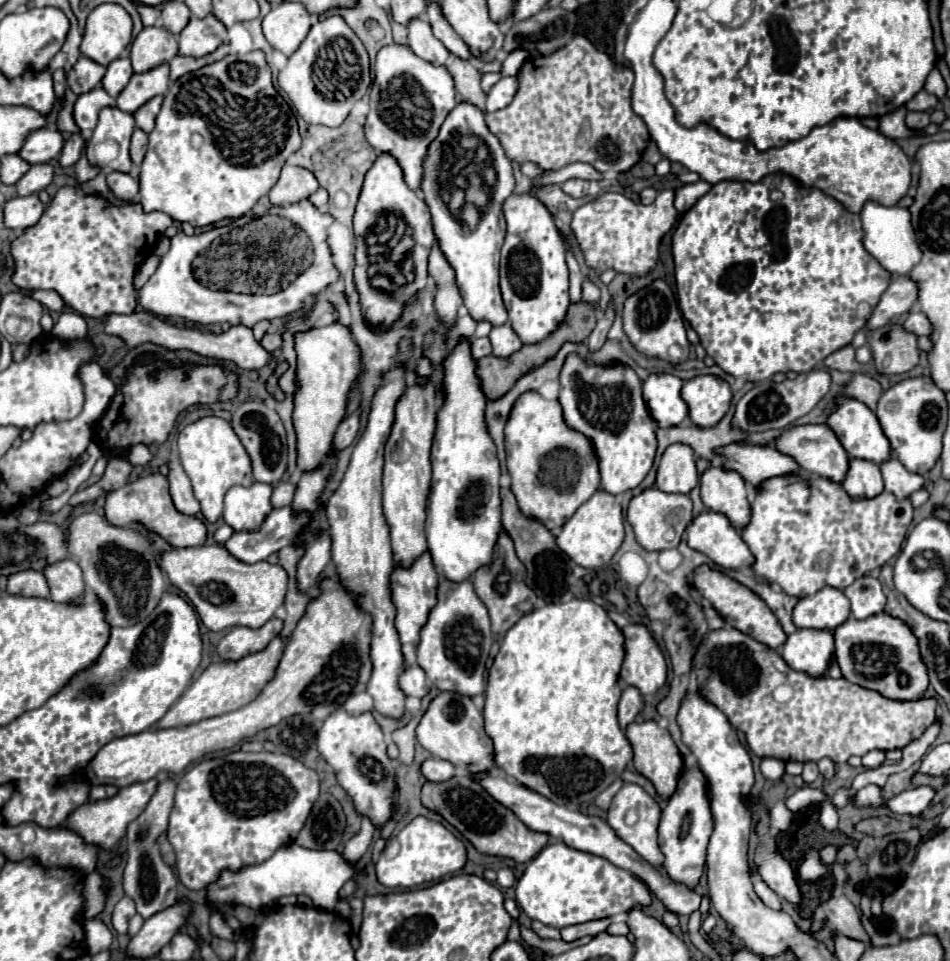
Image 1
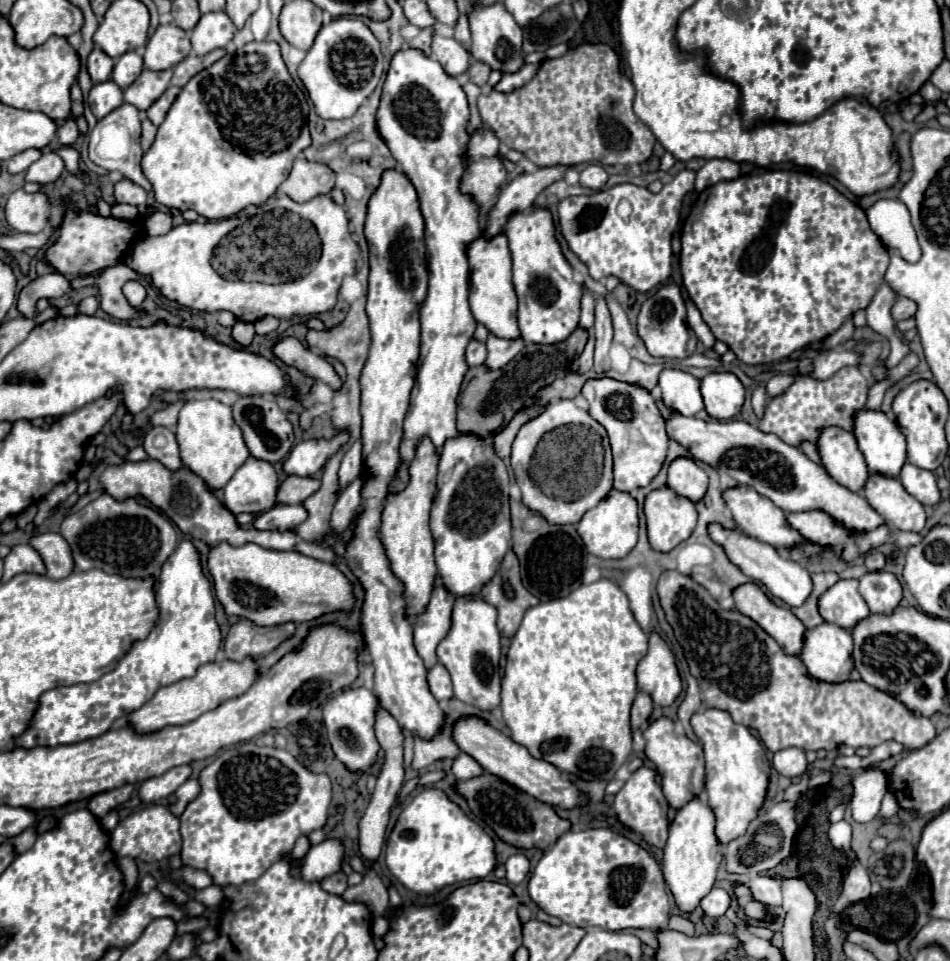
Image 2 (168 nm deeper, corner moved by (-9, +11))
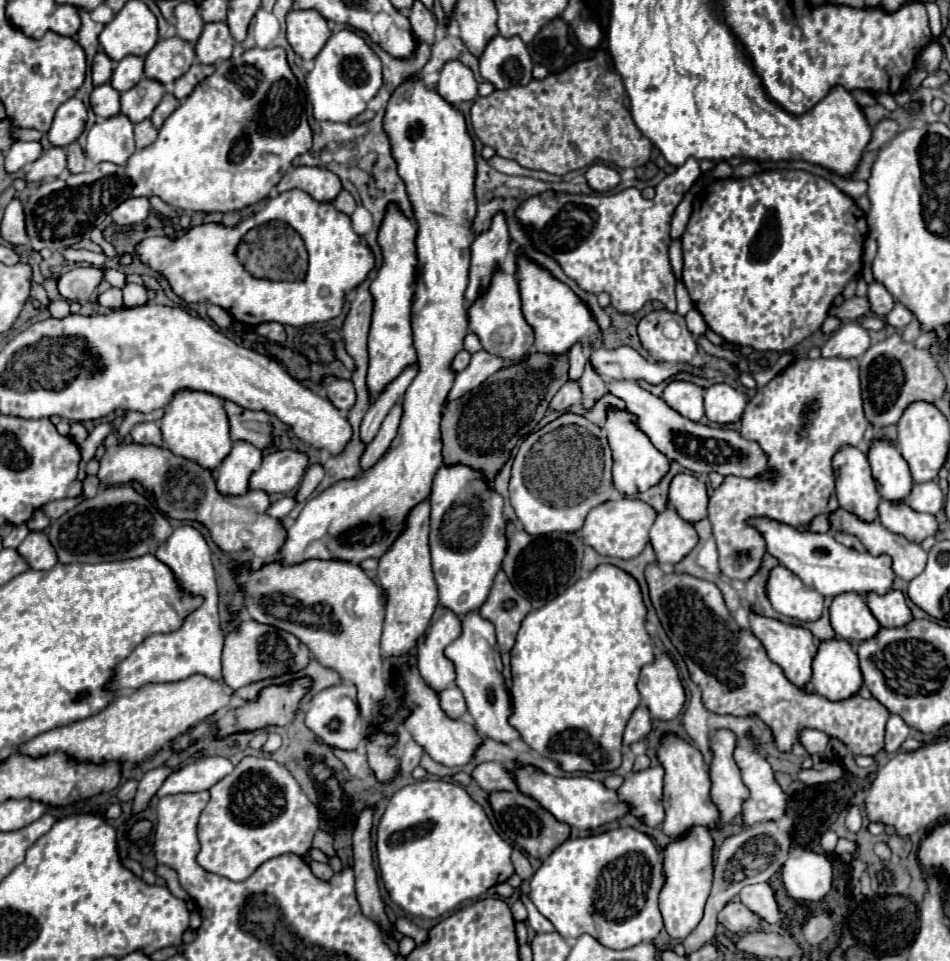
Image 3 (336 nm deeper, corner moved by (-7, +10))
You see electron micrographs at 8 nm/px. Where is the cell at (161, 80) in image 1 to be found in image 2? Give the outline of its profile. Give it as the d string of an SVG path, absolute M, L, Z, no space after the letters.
M148 68L142 70L142 74L124 90L124 102L136 106L138 110L148 110L154 100L162 96L162 92L170 86L172 70L164 72L152 72Z

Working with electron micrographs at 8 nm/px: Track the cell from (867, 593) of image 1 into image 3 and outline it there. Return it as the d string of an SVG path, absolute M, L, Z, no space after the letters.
M894 589L886 595L870 593L866 595L866 603L882 627L902 627L914 619L902 591Z

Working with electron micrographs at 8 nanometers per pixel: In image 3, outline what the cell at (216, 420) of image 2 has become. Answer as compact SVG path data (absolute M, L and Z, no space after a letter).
M180 389L174 393L168 409L160 419L160 431L164 445L174 453L200 463L206 469L214 469L232 449L228 417L224 411L224 399L206 391Z

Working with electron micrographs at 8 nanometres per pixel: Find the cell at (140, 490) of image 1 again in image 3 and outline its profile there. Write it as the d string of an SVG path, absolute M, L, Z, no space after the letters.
M118 443L108 447L100 459L98 479L104 485L120 485L130 481L140 481L154 497L158 507L172 519L180 521L200 521L212 533L214 543L224 551L250 549L260 561L274 559L284 543L284 529L278 527L278 519L266 513L270 497L262 491L250 491L240 497L226 497L218 493L212 471L200 467L196 461L174 455L166 447L156 445L134 445Z

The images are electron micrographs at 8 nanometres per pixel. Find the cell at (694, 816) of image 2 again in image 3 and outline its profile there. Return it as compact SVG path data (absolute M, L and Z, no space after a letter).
M694 827L682 839L674 839L664 851L666 885L660 893L660 913L664 929L674 939L686 939L702 919L712 887L712 835L706 827Z

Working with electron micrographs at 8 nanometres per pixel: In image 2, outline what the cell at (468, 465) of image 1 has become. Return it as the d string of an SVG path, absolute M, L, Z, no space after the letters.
M456 436L452 440L446 440L446 444L442 446L440 452L440 466L438 466L438 490L434 496L434 504L432 504L432 512L430 512L430 530L434 534L434 542L436 542L436 566L438 566L438 574L442 584L456 596L466 596L466 594L478 594L480 588L496 574L508 544L510 544L510 508L508 508L508 468L506 464L496 456L494 444L490 440L480 440L480 436Z

